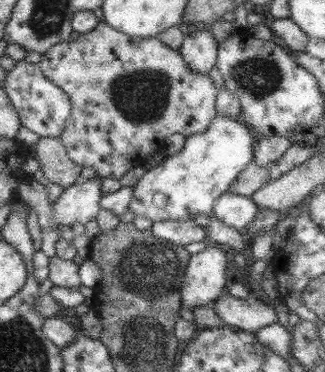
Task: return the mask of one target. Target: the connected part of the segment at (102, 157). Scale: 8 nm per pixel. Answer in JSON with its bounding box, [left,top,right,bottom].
[38,19,219,180]

